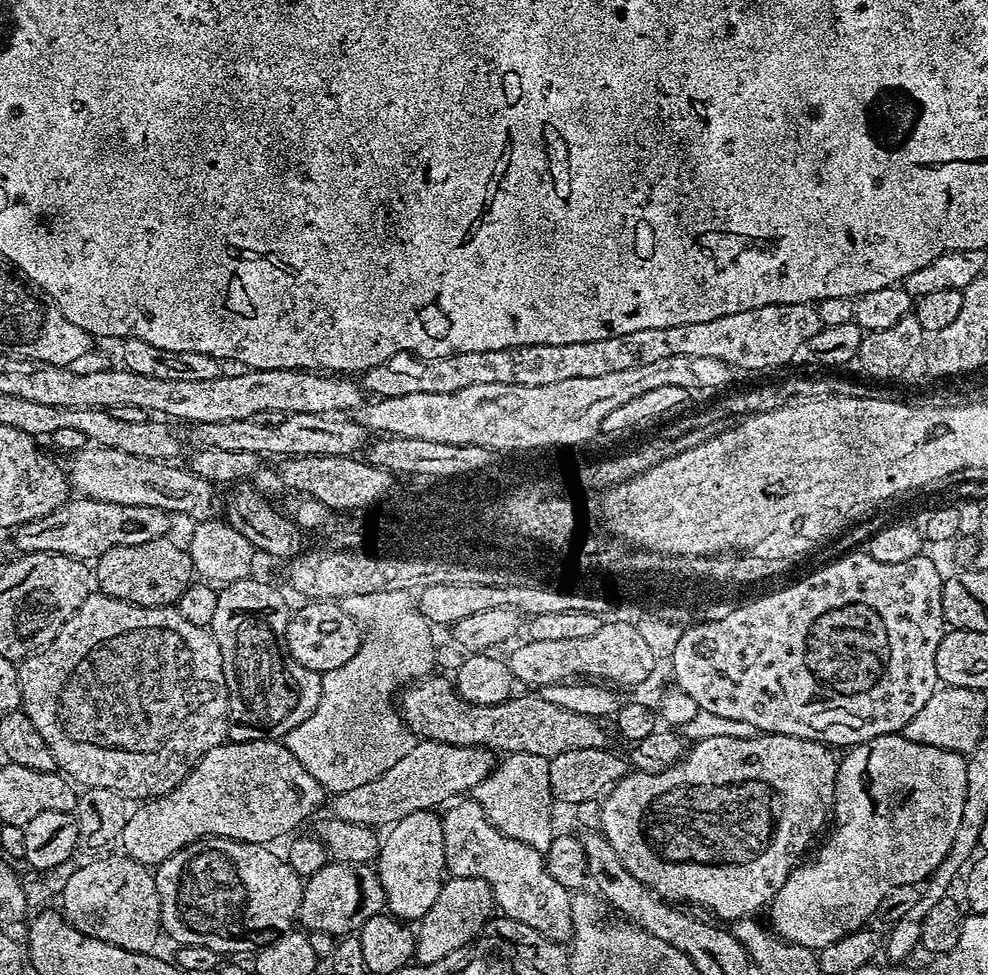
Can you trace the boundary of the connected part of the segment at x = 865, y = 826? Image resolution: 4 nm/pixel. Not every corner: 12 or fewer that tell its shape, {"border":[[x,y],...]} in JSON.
{"border":[[853,744],[828,841],[767,909],[818,950],[948,857],[967,759]]}

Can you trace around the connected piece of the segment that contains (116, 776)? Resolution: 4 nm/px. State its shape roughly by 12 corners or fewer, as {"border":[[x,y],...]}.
{"border":[[88,596],[19,661],[57,769],[140,802],[228,740],[222,650]]}

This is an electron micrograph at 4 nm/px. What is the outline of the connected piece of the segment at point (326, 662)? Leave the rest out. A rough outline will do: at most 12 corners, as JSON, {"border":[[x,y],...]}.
{"border":[[309,599],[286,626],[288,652],[326,673],[358,654],[362,628],[336,600]]}

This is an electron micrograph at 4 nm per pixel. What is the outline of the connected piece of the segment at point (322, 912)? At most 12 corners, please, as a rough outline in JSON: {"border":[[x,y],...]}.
{"border":[[375,867],[304,880],[298,924],[331,938],[385,911]]}

